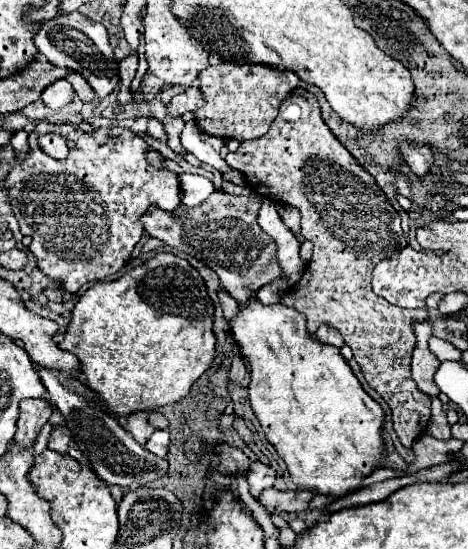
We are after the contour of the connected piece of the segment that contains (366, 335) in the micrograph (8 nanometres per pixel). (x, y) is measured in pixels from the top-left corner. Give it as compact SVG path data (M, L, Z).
M302 90L292 91L282 102L276 120L272 122L270 130L258 138L242 142L236 152L226 156L226 162L246 176L246 184L256 192L266 196L272 202L284 202L296 206L302 220L300 220L300 234L314 244L312 260L306 264L304 278L282 296L280 304L286 304L306 316L308 334L314 334L318 326L334 326L344 342L352 348L354 360L360 364L366 382L390 404L394 430L400 442L410 448L412 442L426 432L430 422L430 398L418 390L416 382L410 376L410 362L412 350L416 346L416 336L412 332L414 318L426 318L426 308L400 308L384 300L382 296L372 292L372 268L382 258L392 258L406 246L404 232L400 228L400 214L392 208L386 194L376 184L374 176L366 172L362 164L356 162L352 152L332 134L326 126L318 98L312 94L312 106L308 104L308 96Z

